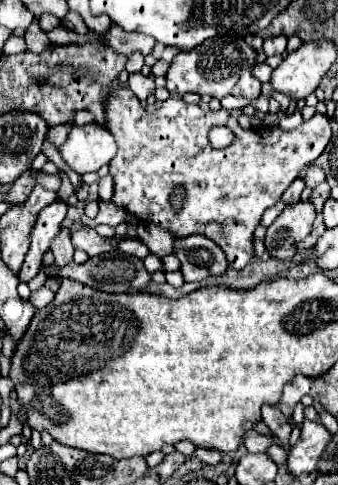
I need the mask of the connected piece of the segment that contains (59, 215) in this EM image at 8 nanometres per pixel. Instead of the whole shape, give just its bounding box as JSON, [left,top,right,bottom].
[18,202,68,282]

